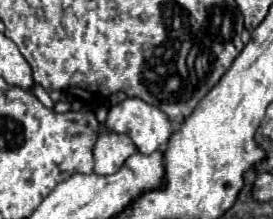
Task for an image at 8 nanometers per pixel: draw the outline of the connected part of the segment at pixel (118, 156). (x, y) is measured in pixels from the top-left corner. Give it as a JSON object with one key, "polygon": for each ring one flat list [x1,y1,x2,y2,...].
{"polygon":[[102,128,100,136,98,136,98,142,94,146,94,162,96,162,94,172,102,174,102,176,114,174,136,152,138,150,128,136,112,134,112,132,106,132]]}

